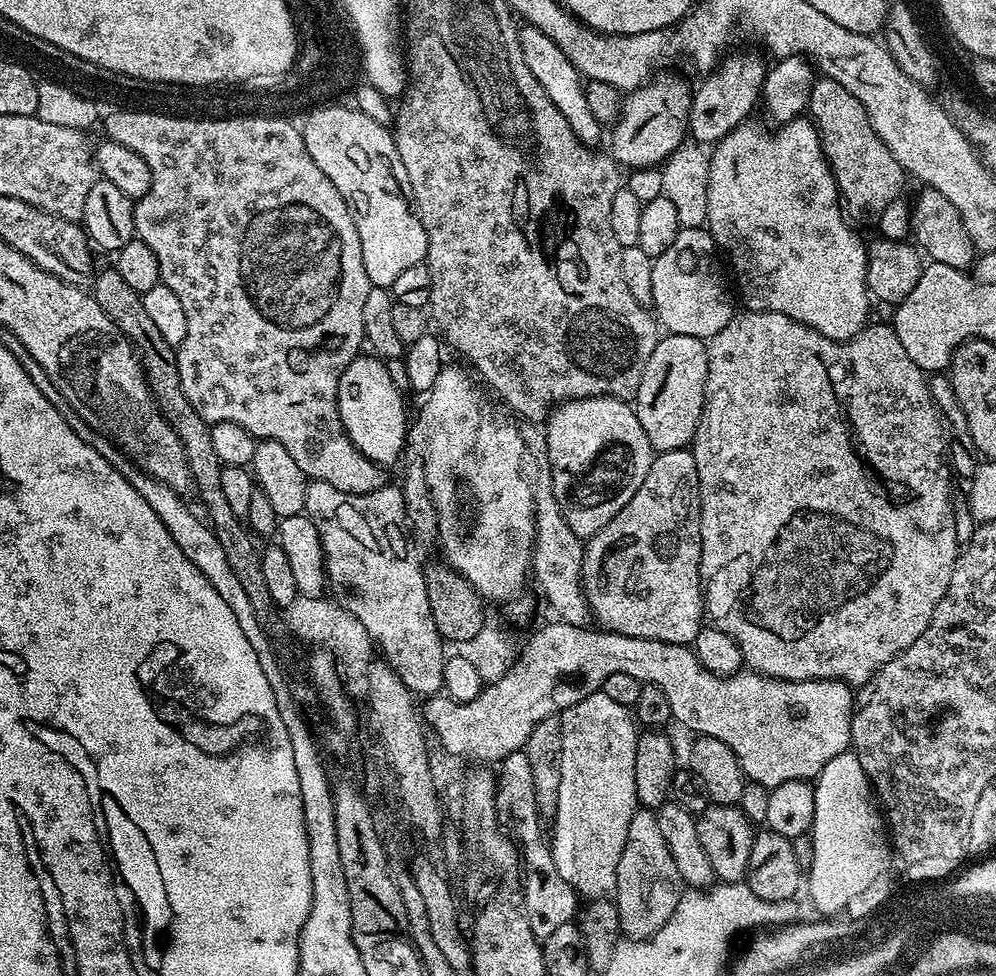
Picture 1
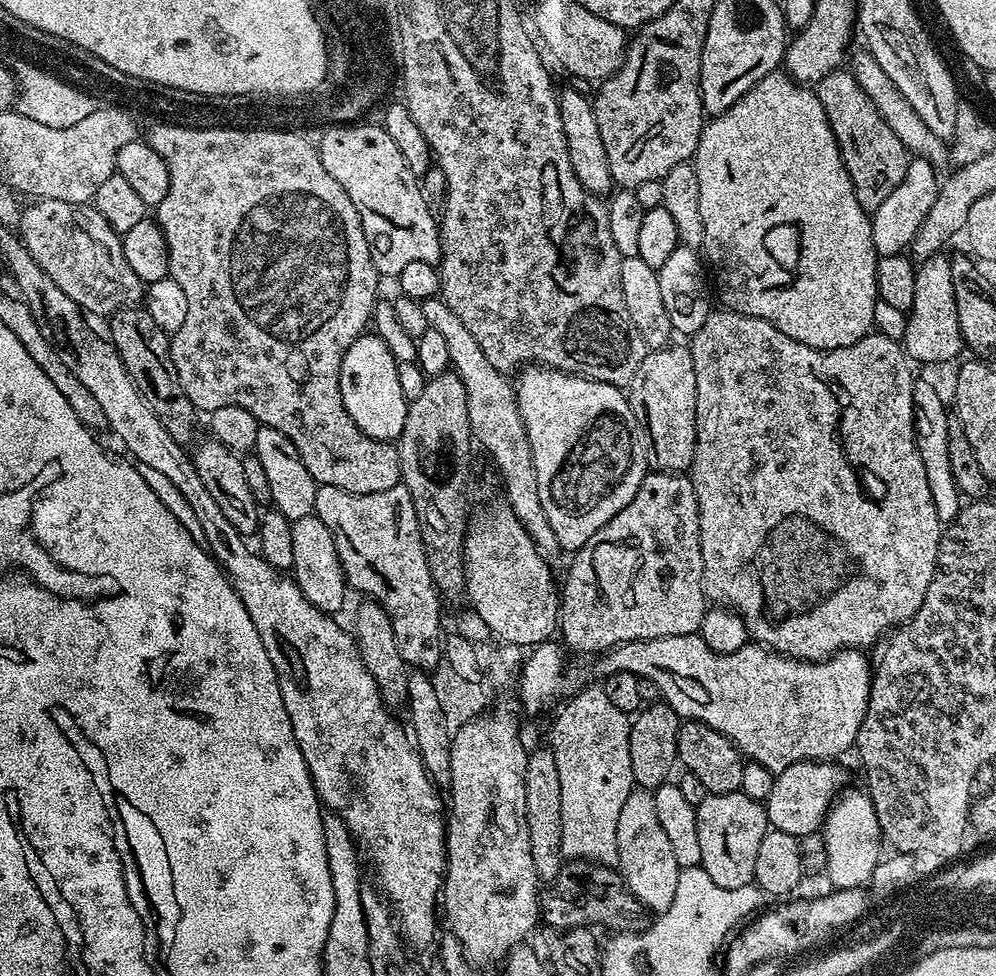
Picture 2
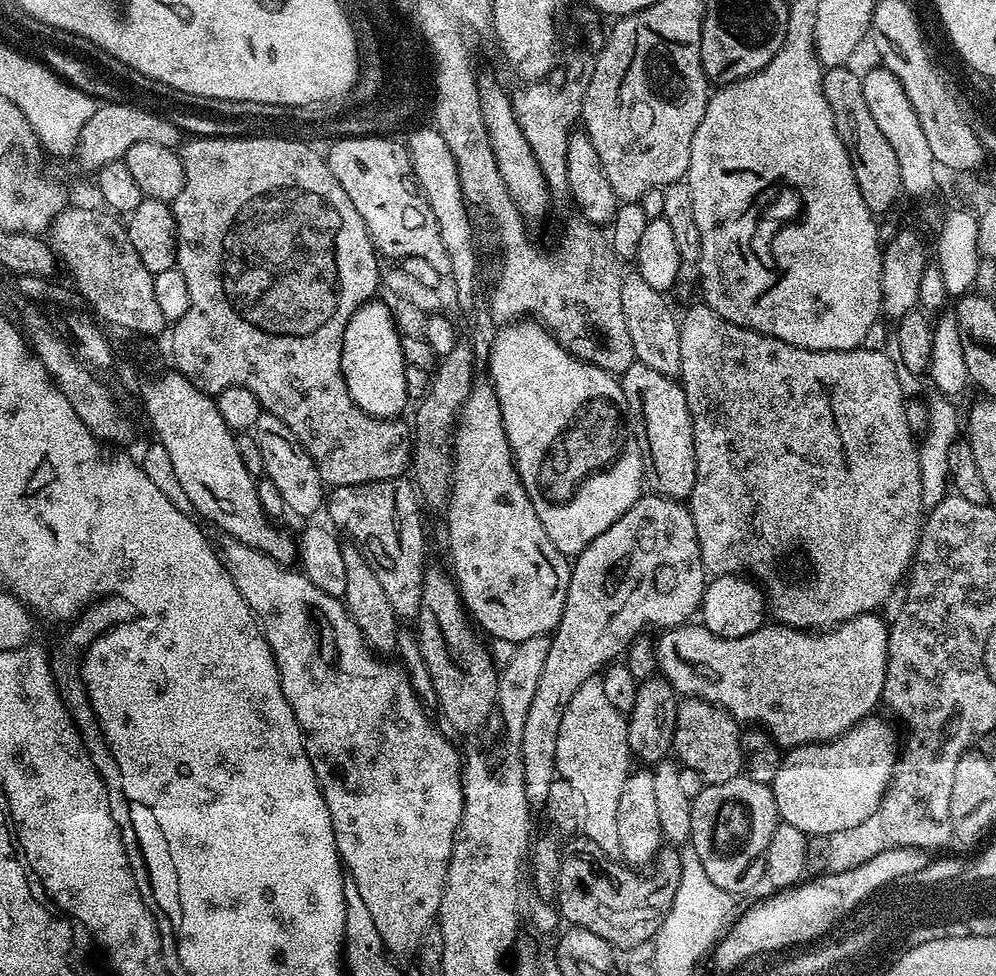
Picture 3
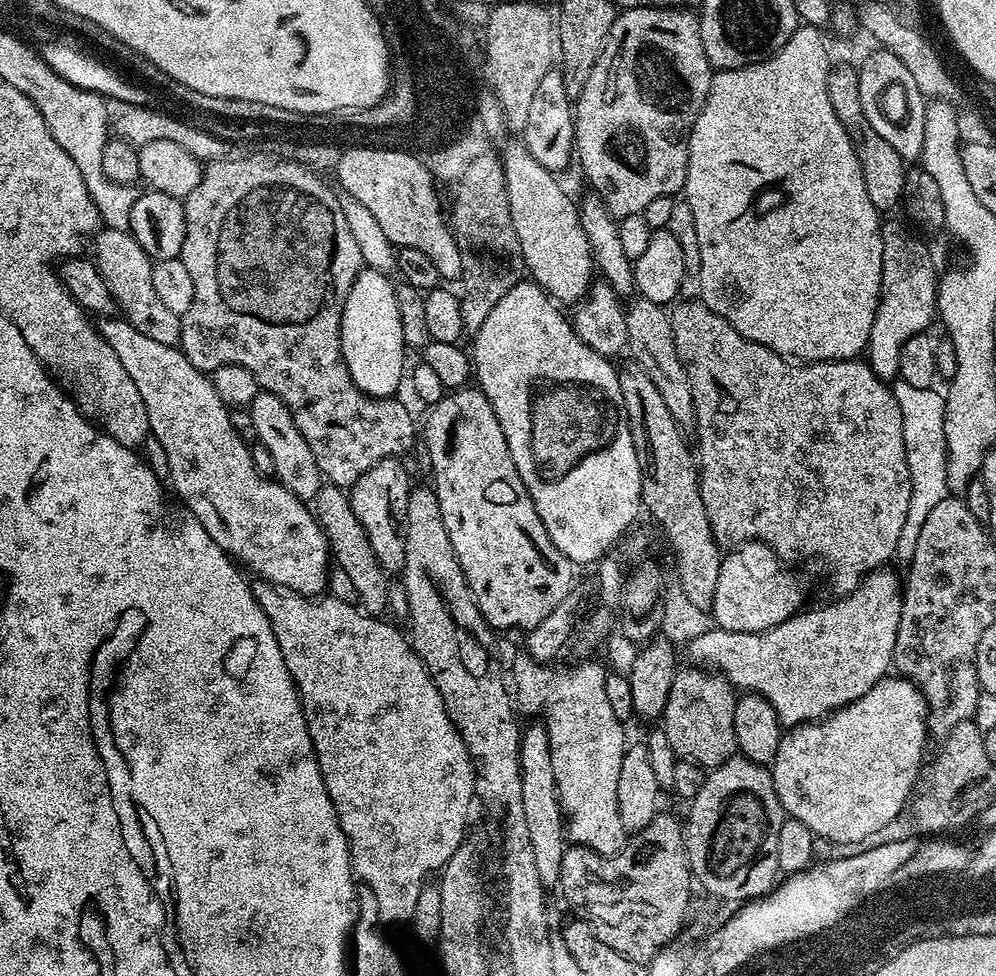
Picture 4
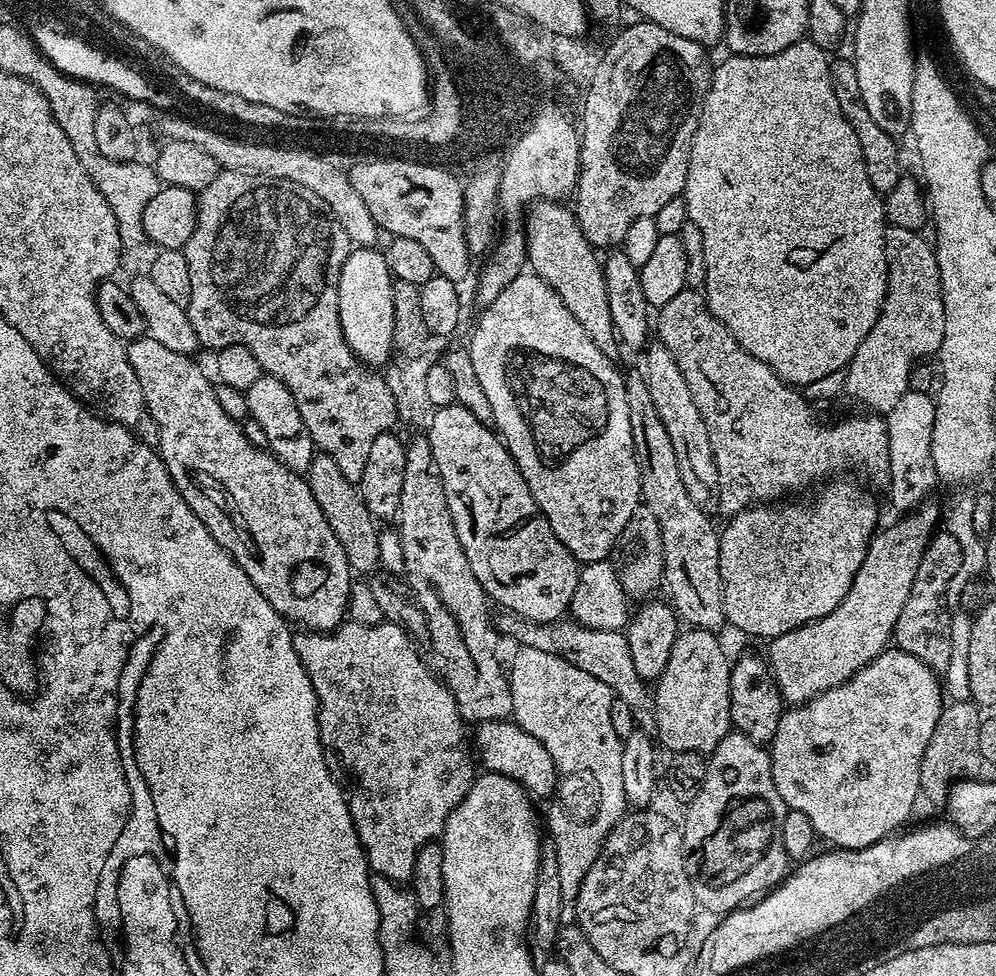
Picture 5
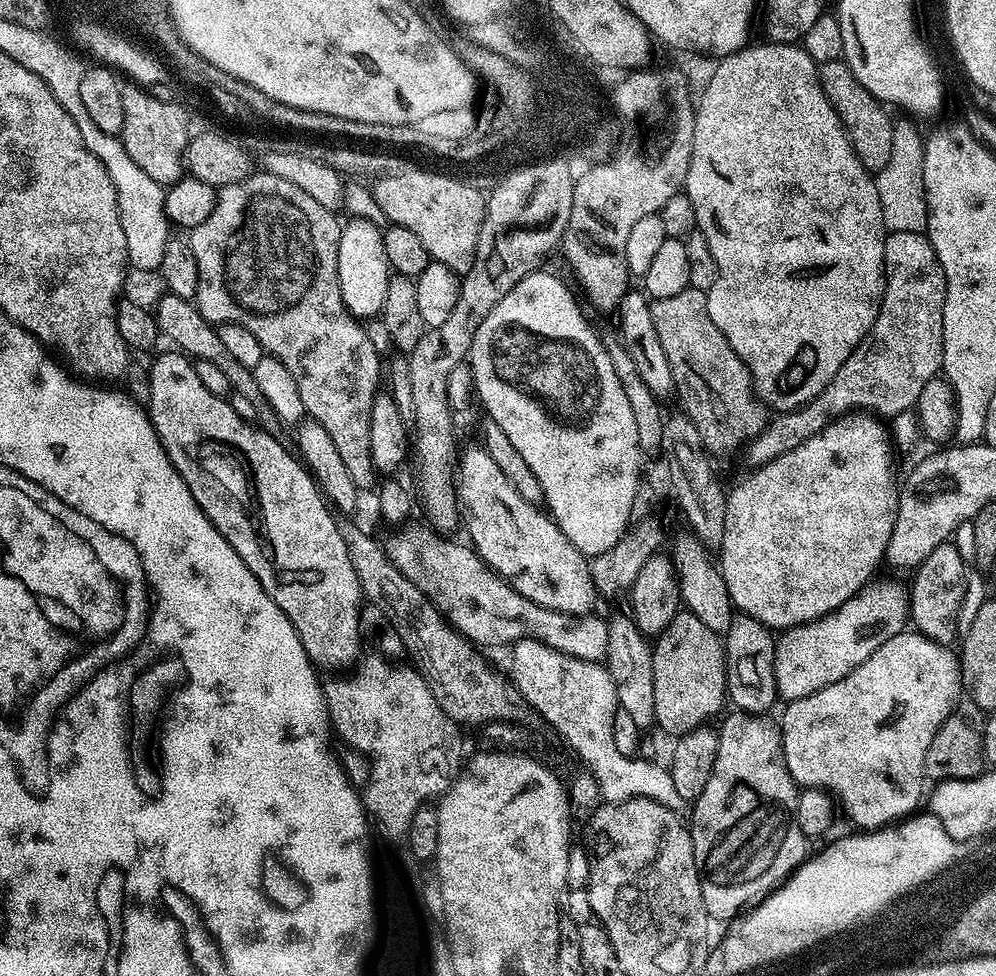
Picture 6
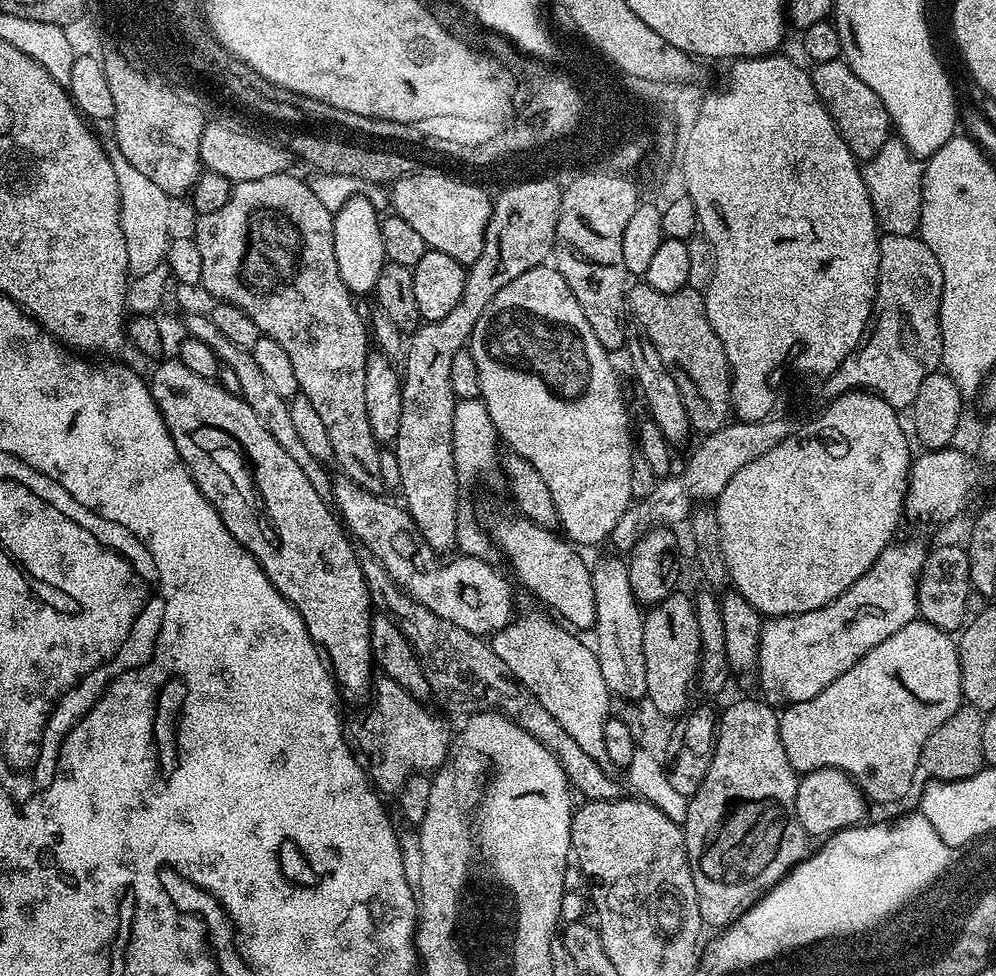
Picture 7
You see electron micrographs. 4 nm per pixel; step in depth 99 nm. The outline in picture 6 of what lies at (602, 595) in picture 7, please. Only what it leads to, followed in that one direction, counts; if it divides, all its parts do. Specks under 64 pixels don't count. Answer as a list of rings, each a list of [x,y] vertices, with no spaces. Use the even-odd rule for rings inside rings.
[[[627,615],[616,616],[607,621],[608,655],[606,667],[616,687],[616,702],[619,708],[627,710],[634,726],[648,730],[656,723],[654,718],[654,666],[649,641],[640,635],[635,622]]]

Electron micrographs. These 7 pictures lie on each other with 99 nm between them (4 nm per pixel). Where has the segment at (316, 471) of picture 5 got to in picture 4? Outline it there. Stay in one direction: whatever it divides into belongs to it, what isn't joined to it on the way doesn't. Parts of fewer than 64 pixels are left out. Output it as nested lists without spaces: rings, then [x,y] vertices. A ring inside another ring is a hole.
[[[325,483],[316,495],[314,515],[324,532],[324,537],[328,540],[328,551],[335,567],[341,568],[350,578],[354,590],[358,590],[359,607],[368,614],[383,613],[390,604],[388,598],[390,576],[378,562],[370,546],[370,538],[366,538],[366,530],[362,522],[358,522],[358,514],[354,514],[349,493],[337,484]]]

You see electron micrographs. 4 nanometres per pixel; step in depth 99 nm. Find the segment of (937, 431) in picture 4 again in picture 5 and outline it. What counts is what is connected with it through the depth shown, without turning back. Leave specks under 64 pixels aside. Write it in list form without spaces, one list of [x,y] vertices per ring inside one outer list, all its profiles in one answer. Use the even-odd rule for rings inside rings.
[[[916,388],[909,389],[898,400],[891,412],[887,413],[887,444],[890,446],[890,470],[888,490],[890,490],[890,500],[893,506],[898,510],[897,513],[906,514],[913,511],[927,496],[930,490],[938,484],[934,458],[930,451],[931,435],[933,433],[934,422],[936,421],[936,405],[933,397],[922,392],[916,391]]]

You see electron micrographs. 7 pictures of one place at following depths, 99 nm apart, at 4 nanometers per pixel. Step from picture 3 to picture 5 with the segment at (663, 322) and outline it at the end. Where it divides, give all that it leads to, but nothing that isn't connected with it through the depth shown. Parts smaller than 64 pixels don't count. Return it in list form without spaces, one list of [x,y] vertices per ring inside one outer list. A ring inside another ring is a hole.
[[[659,340],[653,341],[645,351],[646,362],[642,370],[647,386],[650,391],[650,398],[653,399],[654,408],[658,411],[658,418],[662,426],[666,427],[673,443],[674,454],[678,459],[678,470],[681,471],[682,482],[686,490],[695,501],[701,506],[707,505],[717,497],[719,488],[717,486],[717,466],[713,458],[713,447],[710,446],[710,436],[707,433],[706,422],[694,403],[690,386],[678,369],[670,350],[667,350]]]

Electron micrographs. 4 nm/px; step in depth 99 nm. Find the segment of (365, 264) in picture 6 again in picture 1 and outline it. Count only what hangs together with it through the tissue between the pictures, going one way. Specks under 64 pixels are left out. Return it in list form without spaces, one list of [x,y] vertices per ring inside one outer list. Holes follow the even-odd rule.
[[[361,354],[352,360],[338,382],[338,410],[350,442],[381,466],[389,466],[399,456],[401,459],[405,451],[410,416],[404,413],[404,400],[390,379],[387,363],[372,354]]]

